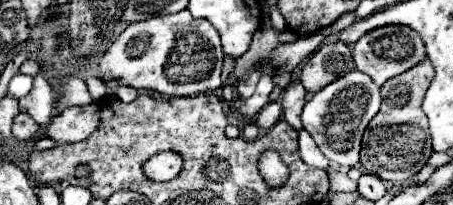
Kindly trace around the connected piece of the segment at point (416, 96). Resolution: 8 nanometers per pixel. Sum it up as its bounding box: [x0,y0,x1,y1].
[361,59,433,183]

